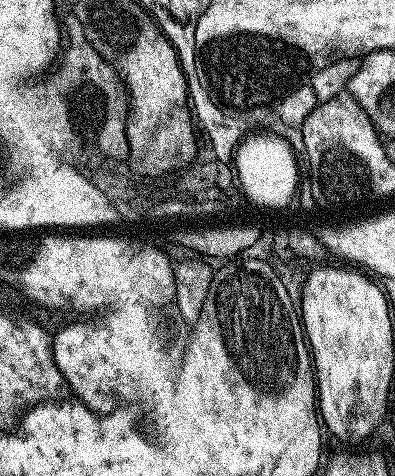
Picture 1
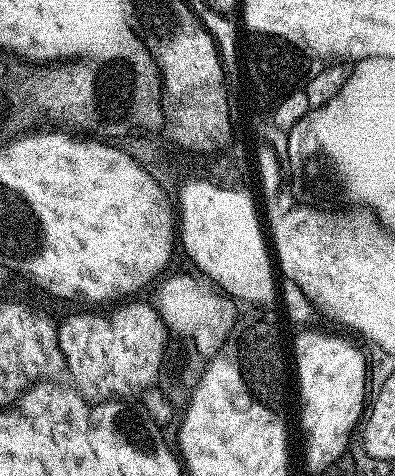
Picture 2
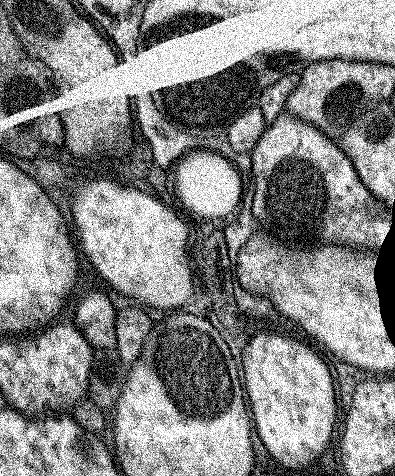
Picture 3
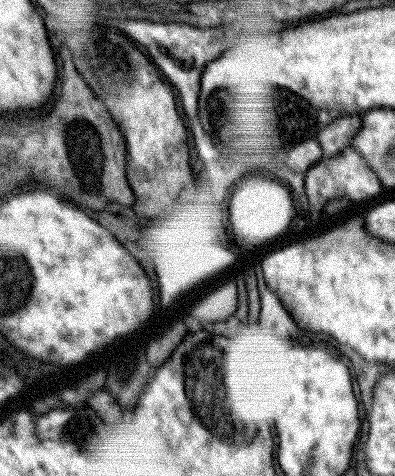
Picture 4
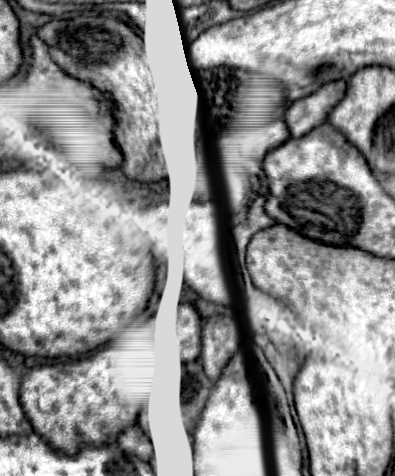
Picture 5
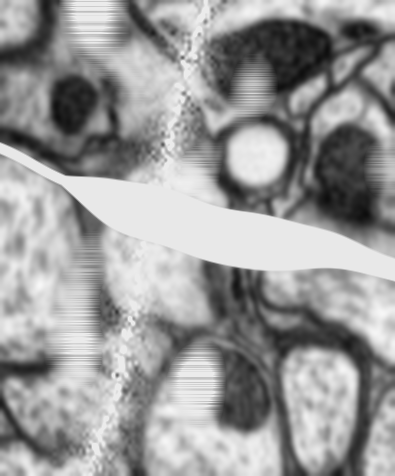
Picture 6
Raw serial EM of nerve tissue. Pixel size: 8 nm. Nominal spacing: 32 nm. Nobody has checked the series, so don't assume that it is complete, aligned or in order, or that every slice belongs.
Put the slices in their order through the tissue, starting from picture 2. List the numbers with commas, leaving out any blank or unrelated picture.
2, 4, 1, 5, 6, 3

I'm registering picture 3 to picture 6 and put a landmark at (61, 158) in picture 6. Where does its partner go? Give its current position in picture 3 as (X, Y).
(17, 158)

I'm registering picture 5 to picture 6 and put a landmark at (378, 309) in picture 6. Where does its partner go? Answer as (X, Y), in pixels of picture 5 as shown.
(358, 314)

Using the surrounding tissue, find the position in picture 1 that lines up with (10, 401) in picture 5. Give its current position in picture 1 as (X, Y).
(44, 362)

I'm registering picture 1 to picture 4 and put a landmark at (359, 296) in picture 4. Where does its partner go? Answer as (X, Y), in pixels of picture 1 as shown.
(384, 232)

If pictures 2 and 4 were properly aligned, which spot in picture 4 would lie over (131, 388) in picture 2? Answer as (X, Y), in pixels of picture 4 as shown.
(80, 395)

